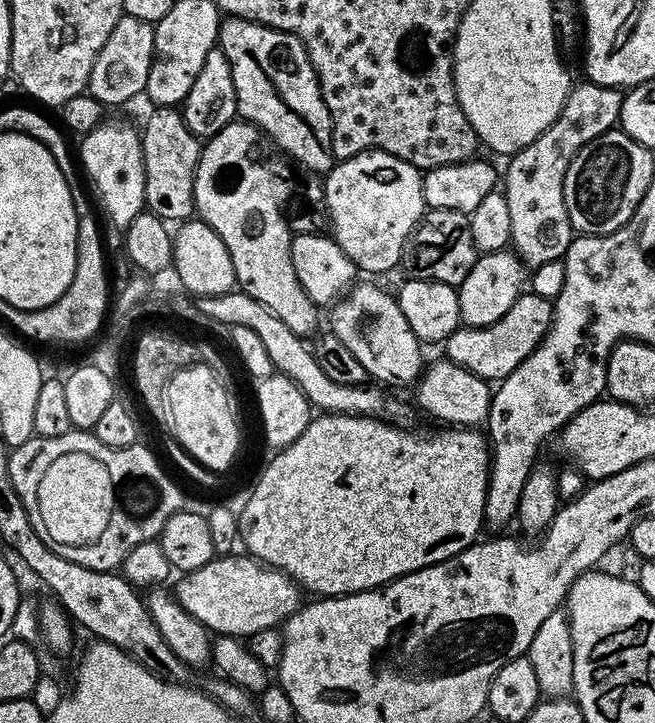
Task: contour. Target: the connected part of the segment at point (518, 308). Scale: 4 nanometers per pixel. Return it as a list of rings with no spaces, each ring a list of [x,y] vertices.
[[[531,290],[525,291],[516,299],[514,306],[510,306],[510,310],[506,310],[502,318],[498,318],[498,322],[481,328],[457,328],[454,334],[443,341],[443,355],[483,380],[502,381],[540,345],[552,326],[553,307],[553,301],[542,298]]]

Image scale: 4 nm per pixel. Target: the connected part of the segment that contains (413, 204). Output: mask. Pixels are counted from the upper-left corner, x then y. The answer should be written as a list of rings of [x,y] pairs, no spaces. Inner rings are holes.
[[[370,151],[333,163],[323,177],[327,219],[336,245],[361,273],[388,272],[401,263],[404,246],[425,211],[421,169],[388,152]]]

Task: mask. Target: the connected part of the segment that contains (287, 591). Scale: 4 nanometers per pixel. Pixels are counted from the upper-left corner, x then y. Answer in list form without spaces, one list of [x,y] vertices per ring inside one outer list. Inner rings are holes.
[[[247,554],[217,555],[206,566],[185,572],[179,579],[174,587],[177,602],[216,636],[247,638],[258,630],[283,625],[302,607],[302,592],[295,580]]]

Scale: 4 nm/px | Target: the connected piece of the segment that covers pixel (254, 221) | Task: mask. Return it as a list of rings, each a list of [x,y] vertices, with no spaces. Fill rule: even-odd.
[[[233,122],[218,134],[207,137],[200,150],[194,178],[195,215],[210,225],[222,242],[226,242],[226,250],[230,250],[230,262],[234,262],[239,291],[250,294],[250,298],[258,298],[258,302],[262,302],[266,310],[274,310],[278,319],[289,330],[294,330],[294,334],[308,338],[317,331],[316,323],[320,316],[316,313],[319,312],[318,306],[306,294],[306,290],[302,290],[302,282],[298,282],[298,274],[294,274],[294,262],[290,258],[294,233],[288,227],[288,217],[282,211],[281,201],[272,197],[272,160],[268,157],[271,152],[274,152],[272,141],[255,124],[247,122]]]

